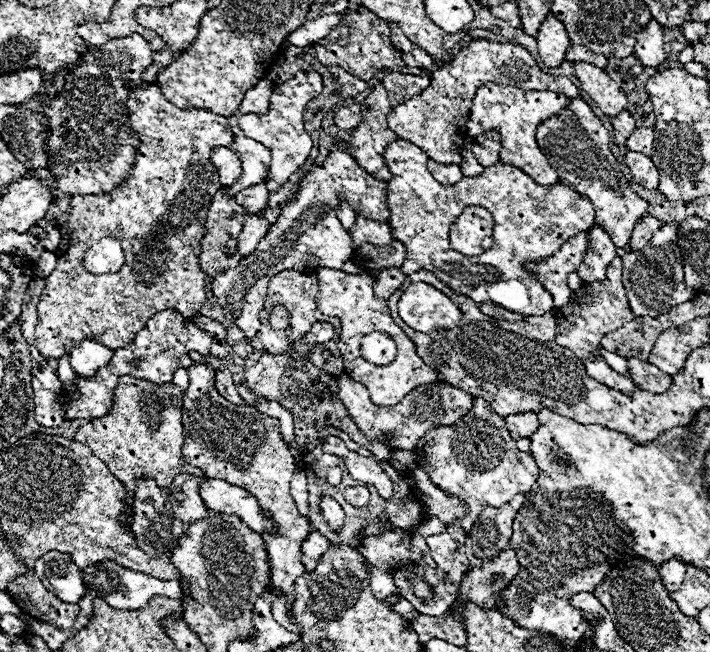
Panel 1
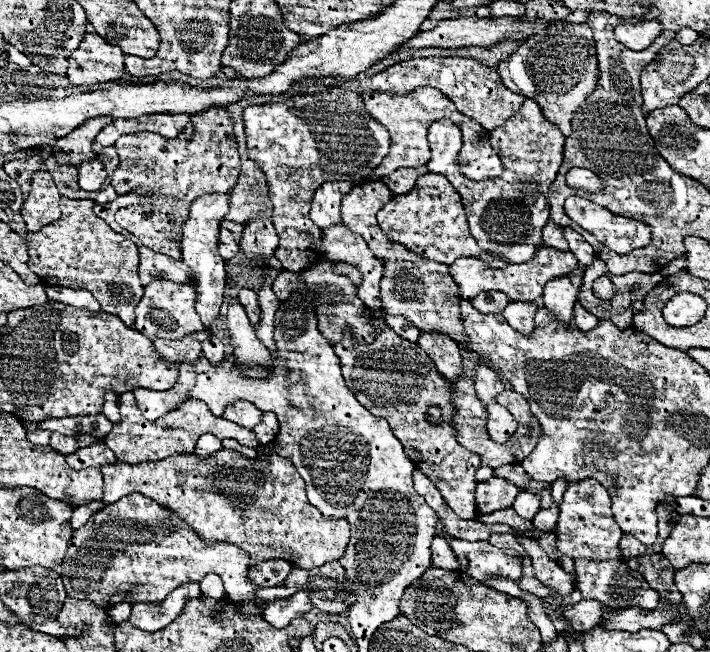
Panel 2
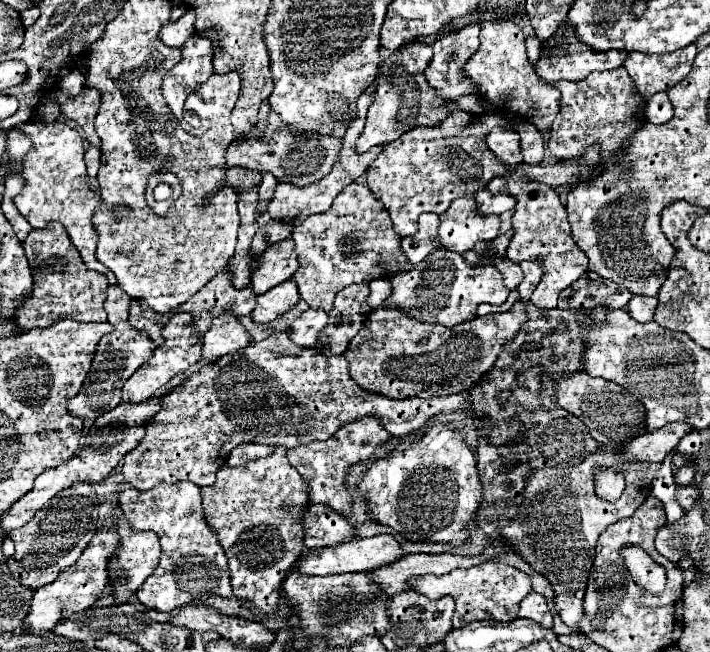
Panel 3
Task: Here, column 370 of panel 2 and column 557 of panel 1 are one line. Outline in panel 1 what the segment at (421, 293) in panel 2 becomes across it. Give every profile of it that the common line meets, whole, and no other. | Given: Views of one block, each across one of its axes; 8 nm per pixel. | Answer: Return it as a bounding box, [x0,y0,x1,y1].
[382,138,594,316]

